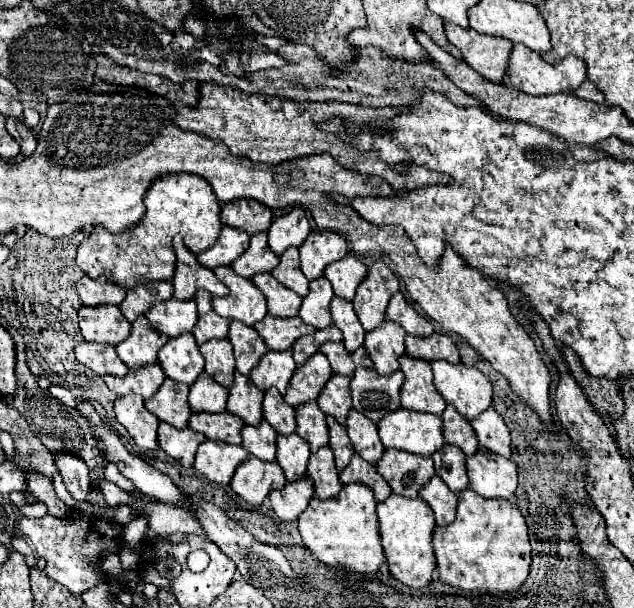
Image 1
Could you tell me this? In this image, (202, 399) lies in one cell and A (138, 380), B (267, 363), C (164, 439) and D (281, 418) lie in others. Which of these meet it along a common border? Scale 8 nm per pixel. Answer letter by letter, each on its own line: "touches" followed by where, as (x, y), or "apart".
A: apart
B: apart
C: apart
D: apart

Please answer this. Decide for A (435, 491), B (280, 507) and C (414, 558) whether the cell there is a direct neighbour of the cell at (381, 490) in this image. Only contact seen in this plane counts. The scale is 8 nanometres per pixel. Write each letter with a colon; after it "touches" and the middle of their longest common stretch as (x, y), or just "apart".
A: apart
B: apart
C: touches (385, 499)

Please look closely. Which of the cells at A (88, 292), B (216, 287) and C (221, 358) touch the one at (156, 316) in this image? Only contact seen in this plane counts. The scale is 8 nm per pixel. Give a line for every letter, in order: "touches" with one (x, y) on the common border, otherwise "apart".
A: apart
B: touches (182, 300)
C: apart

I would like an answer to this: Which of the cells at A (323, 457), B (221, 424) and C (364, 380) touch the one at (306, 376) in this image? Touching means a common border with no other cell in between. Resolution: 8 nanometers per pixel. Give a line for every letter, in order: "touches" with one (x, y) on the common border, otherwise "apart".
A: apart
B: apart
C: apart

